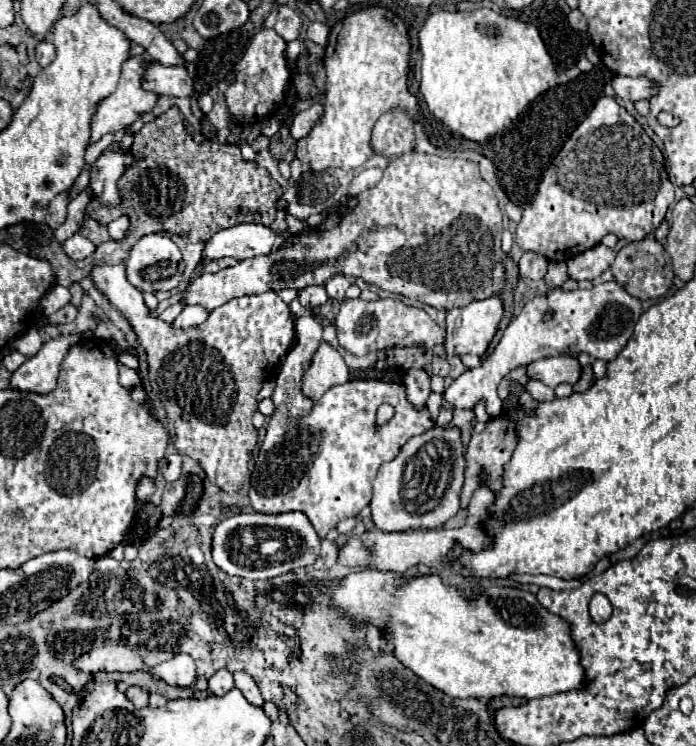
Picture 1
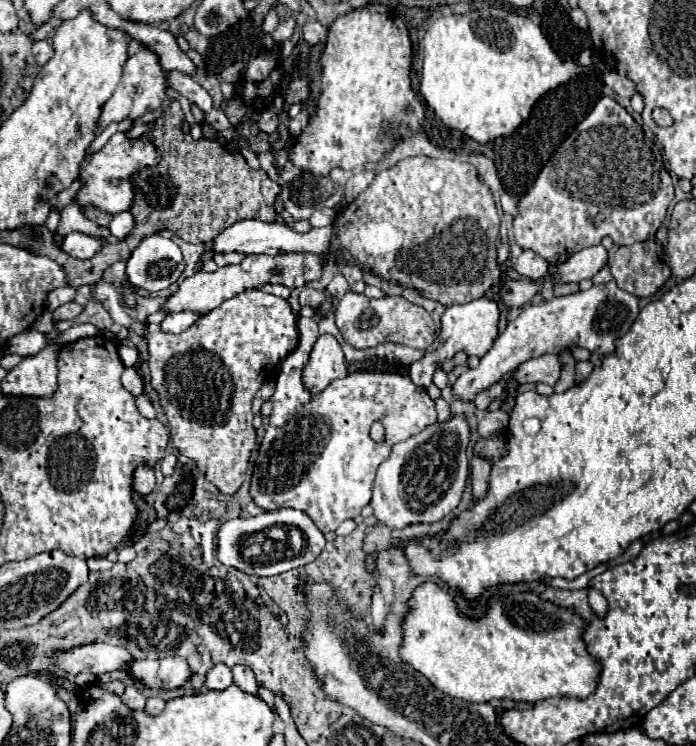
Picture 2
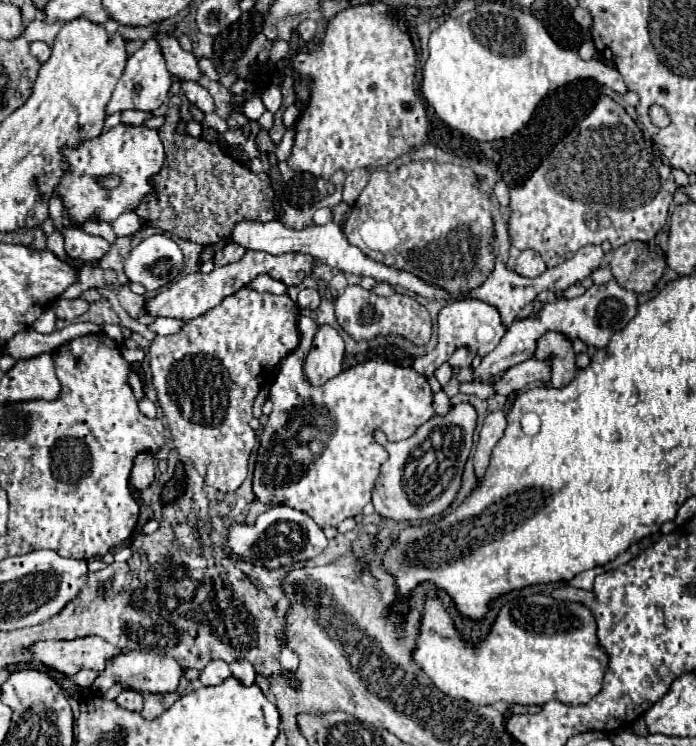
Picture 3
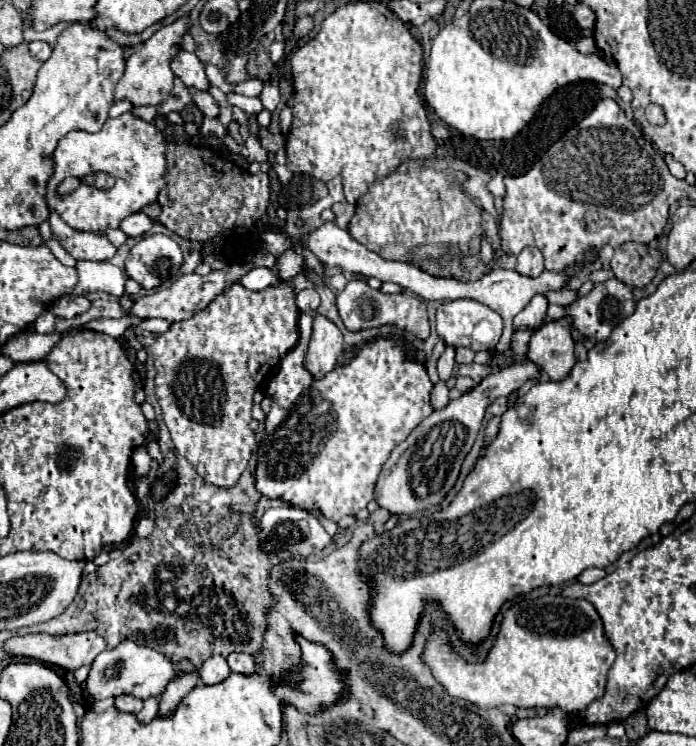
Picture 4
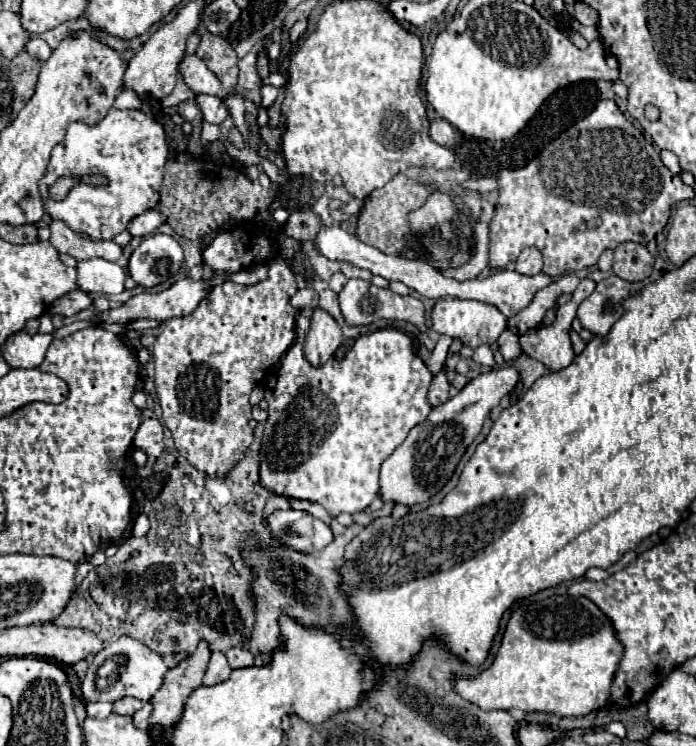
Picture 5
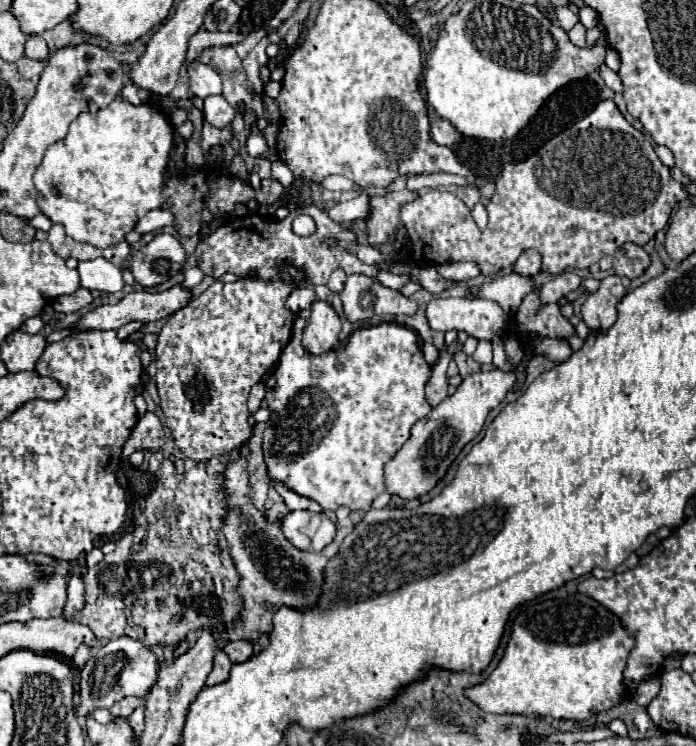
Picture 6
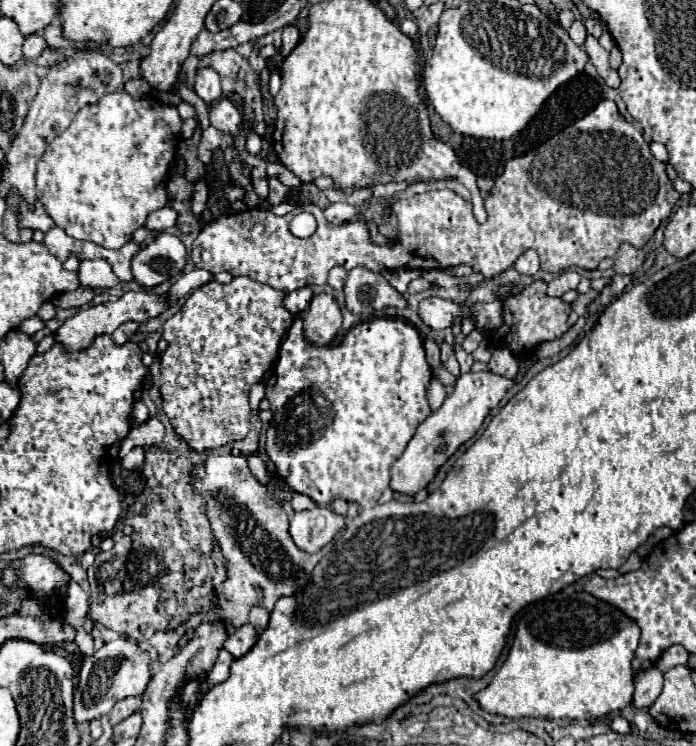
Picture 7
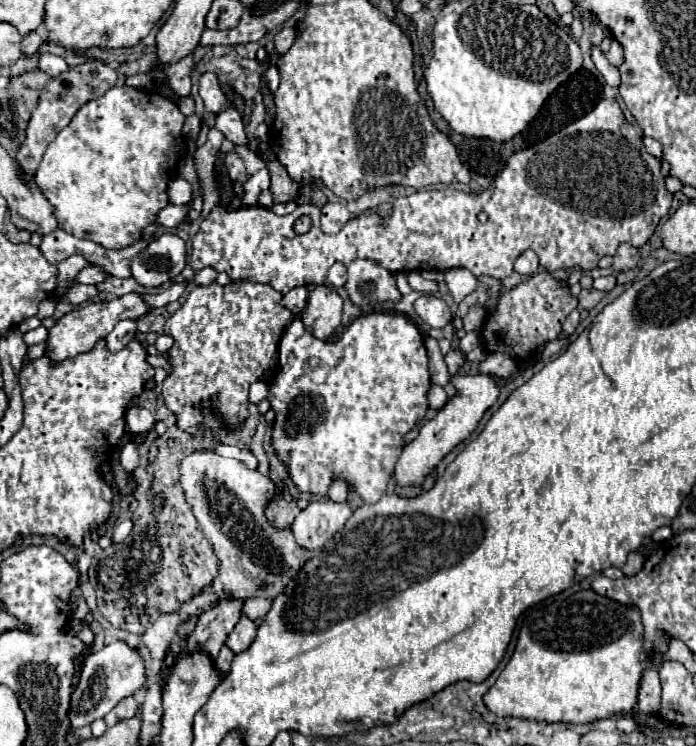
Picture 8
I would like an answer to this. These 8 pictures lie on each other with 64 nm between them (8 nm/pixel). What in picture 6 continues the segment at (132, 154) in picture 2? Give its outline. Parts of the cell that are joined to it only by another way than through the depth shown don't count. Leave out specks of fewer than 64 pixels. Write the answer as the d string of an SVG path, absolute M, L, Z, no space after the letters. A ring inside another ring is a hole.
M118 96L108 108L98 110L96 114L80 114L70 124L66 138L48 148L40 168L34 174L38 206L42 214L46 214L52 222L62 224L68 236L72 236L76 242L88 242L98 248L108 248L124 240L124 234L134 228L138 218L162 206L160 192L170 148L172 132L164 114L148 104L132 106Z

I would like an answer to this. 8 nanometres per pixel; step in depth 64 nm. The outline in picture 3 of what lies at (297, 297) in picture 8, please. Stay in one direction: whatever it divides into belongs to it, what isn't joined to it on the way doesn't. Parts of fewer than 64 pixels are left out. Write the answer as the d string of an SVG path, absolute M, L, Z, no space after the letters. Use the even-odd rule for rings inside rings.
M314 288L300 290L300 294L298 294L298 306L300 308L316 310L320 306L320 294L318 294L318 290L314 290Z

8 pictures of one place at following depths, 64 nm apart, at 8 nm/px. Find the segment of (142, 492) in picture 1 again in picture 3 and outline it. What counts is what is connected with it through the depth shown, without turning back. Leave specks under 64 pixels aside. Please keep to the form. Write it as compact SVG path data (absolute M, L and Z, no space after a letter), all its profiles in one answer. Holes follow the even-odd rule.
M146 454L136 456L130 482L136 490L144 490L144 488L152 486L152 482L154 482L154 460L150 456L146 456Z

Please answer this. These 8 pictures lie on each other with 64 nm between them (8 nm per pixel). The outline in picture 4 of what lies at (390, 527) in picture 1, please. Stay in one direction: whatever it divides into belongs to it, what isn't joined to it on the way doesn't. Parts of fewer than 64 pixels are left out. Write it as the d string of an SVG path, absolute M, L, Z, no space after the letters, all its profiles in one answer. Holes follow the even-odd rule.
M530 360L510 364L490 374L474 390L462 394L456 400L450 400L446 408L434 410L410 432L404 442L400 442L392 450L390 458L382 466L374 498L378 506L386 508L394 516L414 516L422 510L440 506L440 502L446 498L446 494L454 488L458 480L460 466L476 440L488 402L498 396L508 396L510 392L518 390L526 380L540 378L540 374L542 368Z

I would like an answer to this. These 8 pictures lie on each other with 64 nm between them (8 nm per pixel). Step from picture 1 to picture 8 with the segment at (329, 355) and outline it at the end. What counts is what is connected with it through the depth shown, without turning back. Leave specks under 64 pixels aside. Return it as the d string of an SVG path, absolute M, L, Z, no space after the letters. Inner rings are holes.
M316 286L310 290L308 304L302 312L302 322L312 336L326 340L342 320L342 298L336 290L326 286Z

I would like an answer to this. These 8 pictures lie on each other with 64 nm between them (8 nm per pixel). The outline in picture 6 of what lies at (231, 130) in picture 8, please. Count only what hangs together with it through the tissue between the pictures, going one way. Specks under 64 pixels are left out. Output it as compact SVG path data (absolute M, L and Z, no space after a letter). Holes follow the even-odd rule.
M208 96L204 98L204 120L216 128L224 128L234 120L234 110L222 96Z

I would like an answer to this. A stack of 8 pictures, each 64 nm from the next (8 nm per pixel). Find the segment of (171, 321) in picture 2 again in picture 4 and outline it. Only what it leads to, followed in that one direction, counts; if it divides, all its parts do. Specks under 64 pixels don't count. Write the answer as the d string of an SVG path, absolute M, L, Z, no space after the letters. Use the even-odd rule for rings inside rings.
M150 318L150 320L144 320L140 324L140 328L148 330L148 332L154 332L154 334L164 334L164 332L168 332L170 322L168 320L160 320L160 318Z

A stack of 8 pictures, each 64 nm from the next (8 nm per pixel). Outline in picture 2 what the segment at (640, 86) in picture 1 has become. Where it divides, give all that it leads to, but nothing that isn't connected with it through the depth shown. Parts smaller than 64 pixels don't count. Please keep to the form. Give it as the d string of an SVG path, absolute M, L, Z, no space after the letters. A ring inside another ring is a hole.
M606 72L604 82L622 98L632 98L634 94L638 94L636 84L632 84L632 80L628 80L628 76L620 76L618 72Z

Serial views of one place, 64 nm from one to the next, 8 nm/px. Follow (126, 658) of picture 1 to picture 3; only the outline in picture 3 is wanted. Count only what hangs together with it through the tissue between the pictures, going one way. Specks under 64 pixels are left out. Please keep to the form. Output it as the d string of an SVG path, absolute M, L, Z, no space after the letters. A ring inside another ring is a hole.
M88 636L88 638L78 638L78 640L70 640L70 642L38 642L32 646L32 654L36 656L38 662L46 664L48 668L56 668L58 672L66 674L68 678L72 678L78 670L82 668L90 668L96 672L102 672L108 664L108 660L112 656L118 656L118 648L108 644L106 640L98 638L98 636Z

